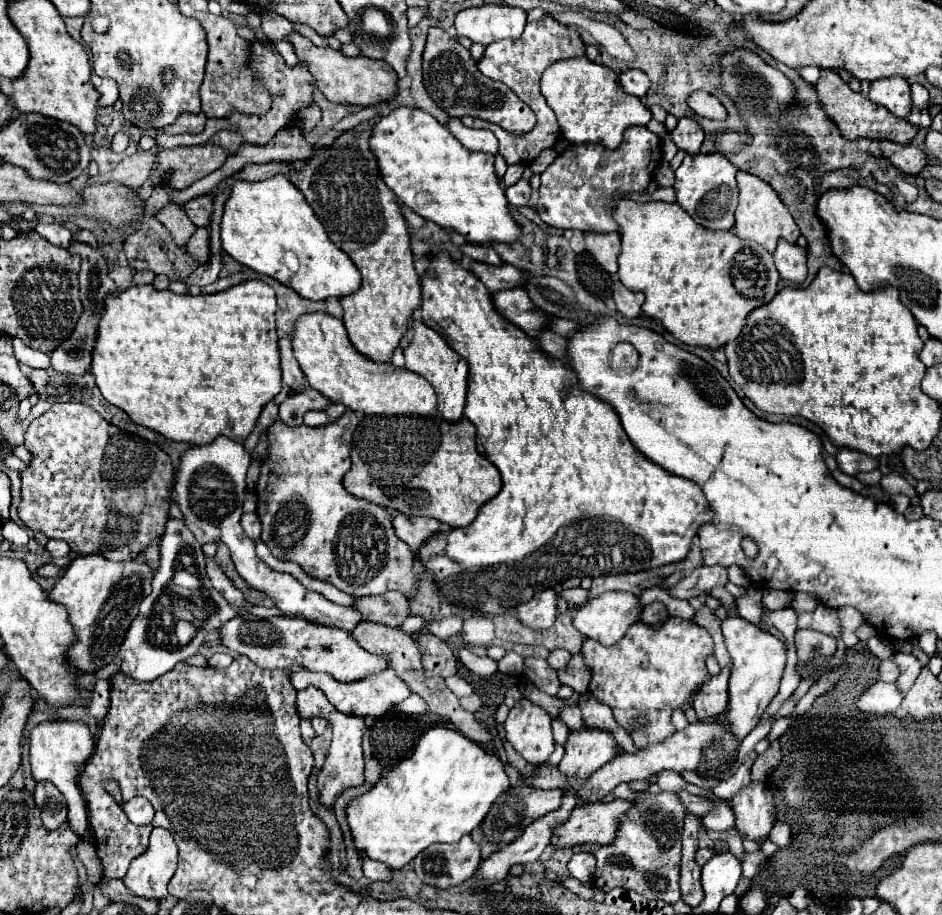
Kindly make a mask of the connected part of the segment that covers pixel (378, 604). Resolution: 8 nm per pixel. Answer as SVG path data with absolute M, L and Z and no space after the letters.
M388 591L384 595L354 597L352 607L368 621L384 625L402 625L410 615L408 599L400 591Z

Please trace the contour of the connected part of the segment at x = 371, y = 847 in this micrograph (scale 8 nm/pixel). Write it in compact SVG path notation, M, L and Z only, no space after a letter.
M434 725L422 735L412 757L408 757L386 777L382 777L370 791L348 803L346 815L354 837L354 845L358 847L360 855L366 853L376 861L386 863L390 869L400 869L406 863L410 863L410 859L414 859L416 853L420 853L432 843L460 841L462 835L470 833L484 821L492 803L508 789L510 777L500 755L486 751L476 741L472 743L472 739L468 739L456 729Z

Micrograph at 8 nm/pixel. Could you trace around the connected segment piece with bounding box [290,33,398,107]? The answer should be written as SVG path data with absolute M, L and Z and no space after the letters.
M294 33L290 37L290 43L296 49L296 55L300 61L304 61L314 75L316 85L332 103L346 103L346 105L360 105L370 107L380 101L390 101L398 95L398 77L394 69L388 69L388 65L380 61L366 59L362 55L358 57L346 57L340 51L334 51L332 47L316 47L310 39Z

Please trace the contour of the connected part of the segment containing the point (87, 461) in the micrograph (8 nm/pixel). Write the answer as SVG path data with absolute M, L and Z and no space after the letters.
M56 403L56 405L52 405L52 409L48 409L44 415L36 417L30 423L30 427L26 429L26 435L24 435L24 445L32 453L32 461L30 461L28 469L20 473L20 477L22 477L22 503L20 503L18 515L20 515L20 519L24 521L24 525L28 529L42 531L50 539L62 539L62 541L66 541L74 553L80 553L80 555L102 553L110 561L128 561L128 559L134 559L152 541L156 541L156 539L162 537L164 525L170 519L170 503L172 503L172 489L174 489L174 467L172 467L170 457L158 445L154 445L154 443L150 443L150 441L146 441L142 437L130 435L126 431L120 431L118 427L110 425L102 415L98 415L92 407L82 405L82 403Z

